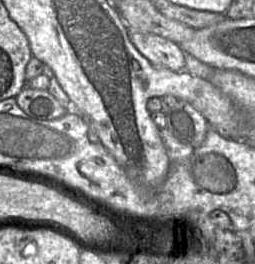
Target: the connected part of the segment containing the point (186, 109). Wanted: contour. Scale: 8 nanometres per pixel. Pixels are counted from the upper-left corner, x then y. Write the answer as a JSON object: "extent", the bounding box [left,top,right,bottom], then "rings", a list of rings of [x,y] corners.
{"extent":[166,99,210,148],"rings":[[[179,99],[176,105],[166,112],[166,128],[181,142],[198,148],[204,142],[210,125],[204,115],[191,103]]]}

